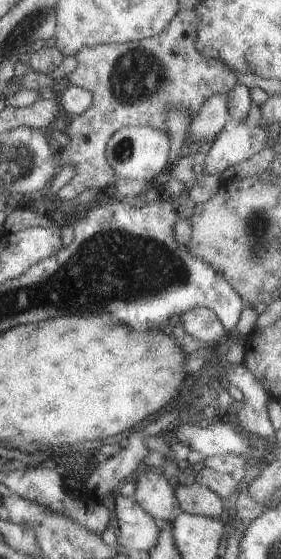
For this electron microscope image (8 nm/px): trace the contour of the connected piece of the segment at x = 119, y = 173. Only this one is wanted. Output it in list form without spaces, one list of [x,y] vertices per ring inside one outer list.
[[[122,126],[108,138],[105,158],[115,177],[124,179],[152,180],[164,171],[169,152],[169,137],[150,126]]]

